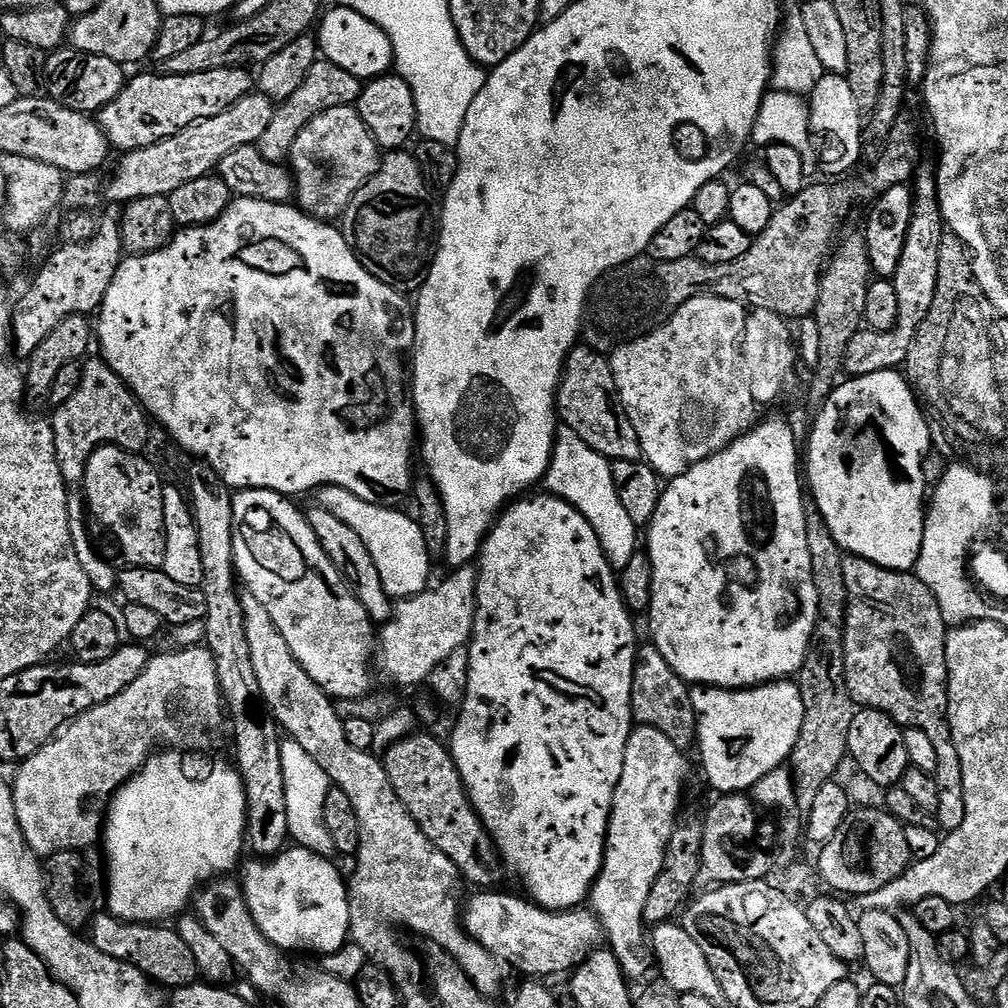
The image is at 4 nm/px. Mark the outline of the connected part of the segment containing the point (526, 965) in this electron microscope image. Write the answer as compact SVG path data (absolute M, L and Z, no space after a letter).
M500 890L477 891L480 893L469 904L467 901L462 912L464 931L486 950L490 950L490 954L497 956L509 969L517 968L518 971L525 972L528 975L525 977L548 978L544 976L552 976L555 972L571 973L584 961L584 957L601 943L600 919L587 907L581 906L567 912L550 912L547 908L541 908L540 905L532 903L531 899L523 895L511 896L508 892L496 891Z

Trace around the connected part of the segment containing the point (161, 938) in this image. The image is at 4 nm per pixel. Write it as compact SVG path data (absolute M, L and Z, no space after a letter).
M104 910L93 915L91 932L90 942L95 948L102 950L102 954L110 954L110 958L118 958L118 962L126 962L142 970L142 974L146 974L149 980L165 989L185 988L201 979L194 953L186 947L186 942L182 942L175 927L161 926L156 922L131 924L128 920L120 920Z

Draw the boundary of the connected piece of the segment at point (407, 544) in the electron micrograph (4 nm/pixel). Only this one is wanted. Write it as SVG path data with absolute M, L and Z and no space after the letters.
M337 484L324 485L319 489L318 496L319 507L330 510L330 514L346 522L346 526L350 526L350 530L362 538L366 550L370 550L370 558L374 558L374 566L378 566L378 574L382 577L382 586L388 596L401 601L429 587L428 575L432 572L434 560L428 554L426 538L422 538L418 522L414 522L407 511L396 506L366 502L358 498L358 494L350 494L350 490Z

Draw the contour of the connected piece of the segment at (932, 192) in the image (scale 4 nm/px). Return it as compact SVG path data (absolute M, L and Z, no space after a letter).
M928 162L921 163L916 169L914 183L911 185L912 190L912 217L910 218L910 226L906 230L906 242L902 246L902 258L898 258L898 270L890 277L894 290L898 290L898 322L890 330L885 332L873 332L871 330L862 330L854 338L850 338L850 346L846 346L846 354L844 355L844 372L849 377L865 376L866 374L878 374L879 372L890 372L899 369L901 366L907 365L908 355L910 354L910 346L914 346L914 338L918 334L918 330L922 326L922 322L926 320L926 314L930 314L930 306L934 306L934 290L938 290L938 266L940 265L940 247L942 246L942 238L946 235L946 225L942 214L940 213L940 199L936 197L938 194L938 186L936 185L936 168L928 165Z

